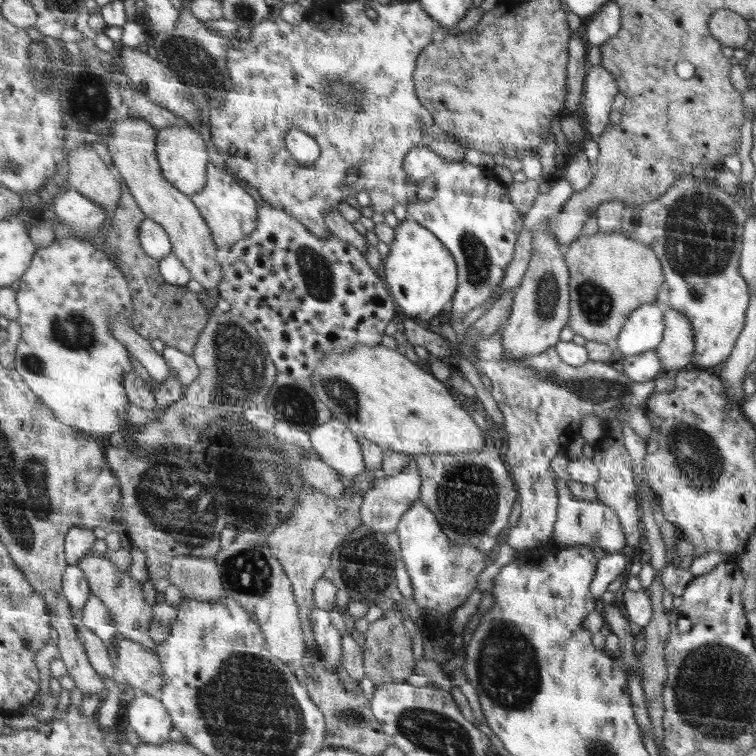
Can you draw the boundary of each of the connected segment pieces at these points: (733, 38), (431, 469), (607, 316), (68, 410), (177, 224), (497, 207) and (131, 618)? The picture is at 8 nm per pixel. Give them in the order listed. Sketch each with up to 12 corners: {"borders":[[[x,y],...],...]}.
{"borders":[[[732,9],[714,12],[709,30],[733,49],[750,38],[746,18]],[[498,450],[413,455],[419,500],[490,552],[519,498]],[[620,232],[568,245],[570,326],[616,340],[665,271]],[[78,237],[37,249],[14,368],[64,424],[122,432],[134,315]],[[125,117],[108,153],[141,211],[208,292],[224,279],[200,212],[157,160],[157,131]],[[405,156],[433,198],[408,218],[453,253],[458,290],[441,320],[488,302],[516,252],[524,214],[492,164]],[[90,554],[77,566],[122,638],[155,651],[142,584]]]}

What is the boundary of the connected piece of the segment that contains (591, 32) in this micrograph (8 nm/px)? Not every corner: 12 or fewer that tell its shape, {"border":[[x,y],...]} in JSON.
{"border":[[606,4],[583,24],[586,46],[600,47],[621,31],[621,8]]}

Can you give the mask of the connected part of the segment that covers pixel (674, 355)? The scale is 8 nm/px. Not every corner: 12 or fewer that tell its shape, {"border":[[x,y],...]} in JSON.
{"border":[[664,308],[655,351],[673,374],[694,359],[695,333],[685,313]]}

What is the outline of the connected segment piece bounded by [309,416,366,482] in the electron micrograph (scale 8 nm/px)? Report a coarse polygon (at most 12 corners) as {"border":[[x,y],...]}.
{"border":[[336,417],[309,435],[350,482],[366,470],[357,433]]}

